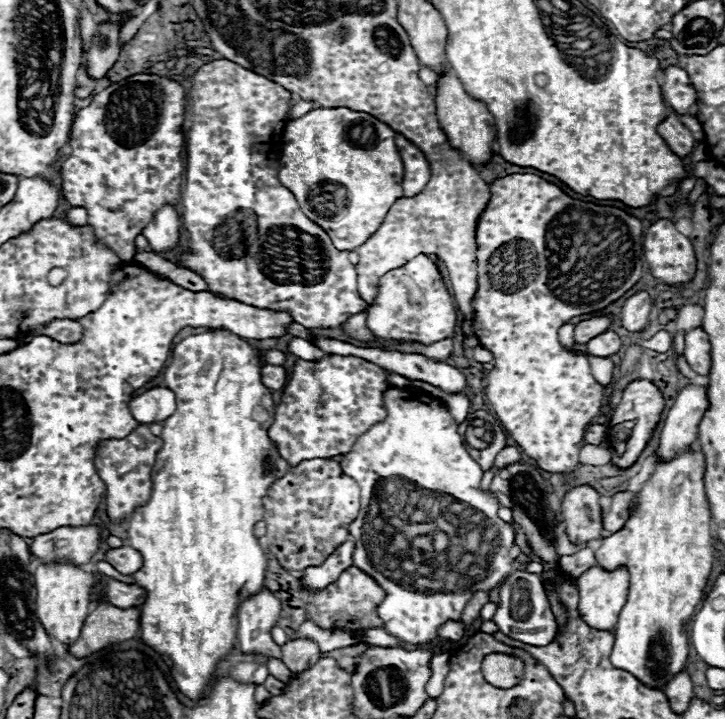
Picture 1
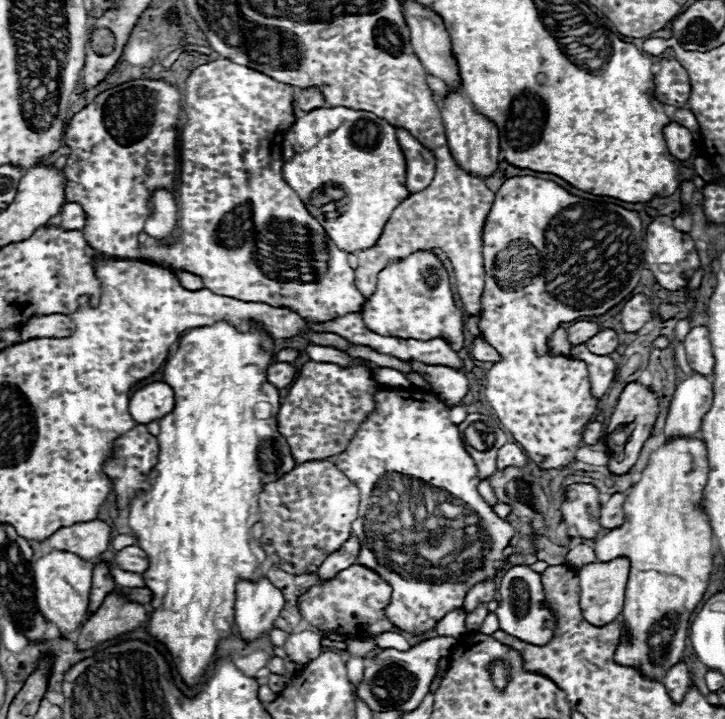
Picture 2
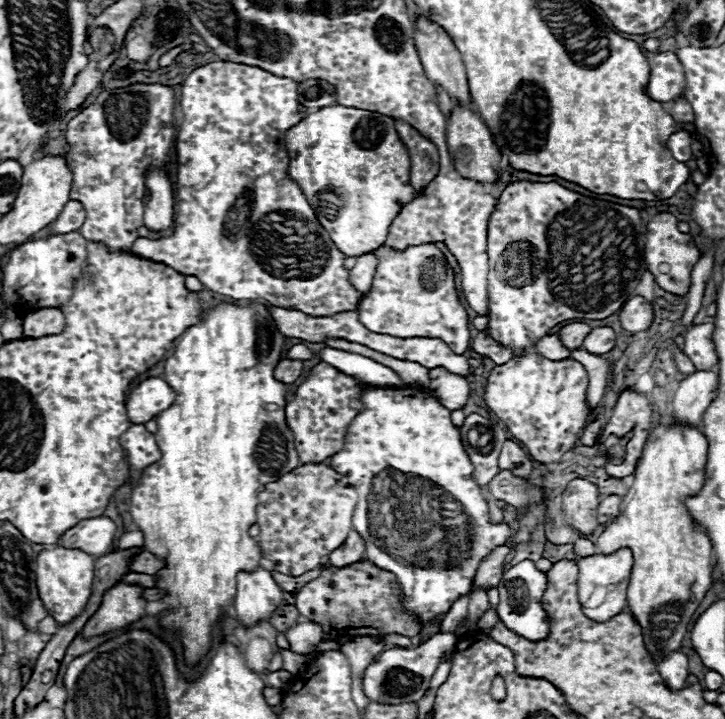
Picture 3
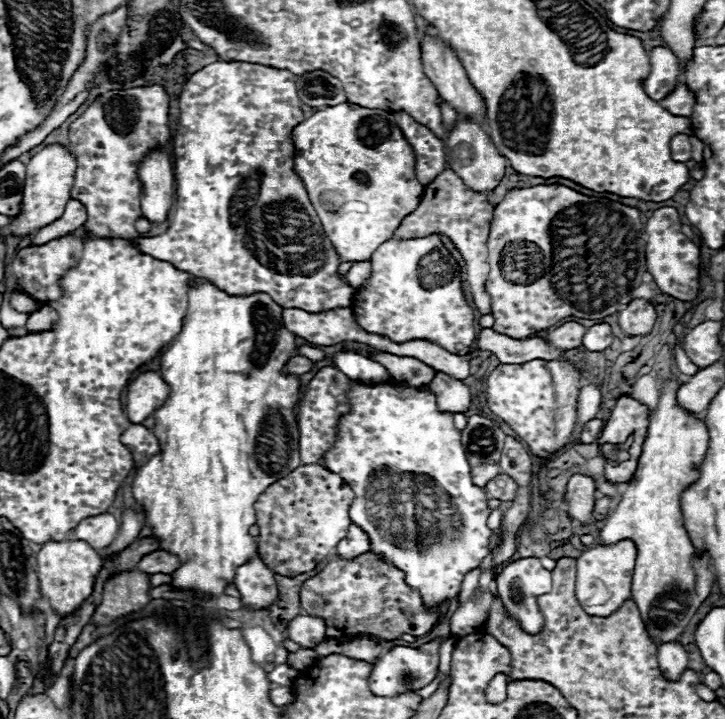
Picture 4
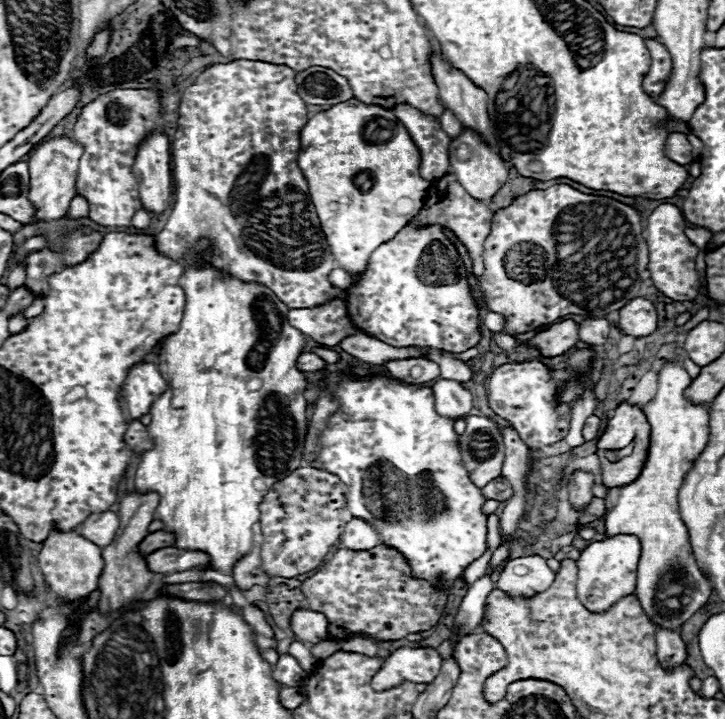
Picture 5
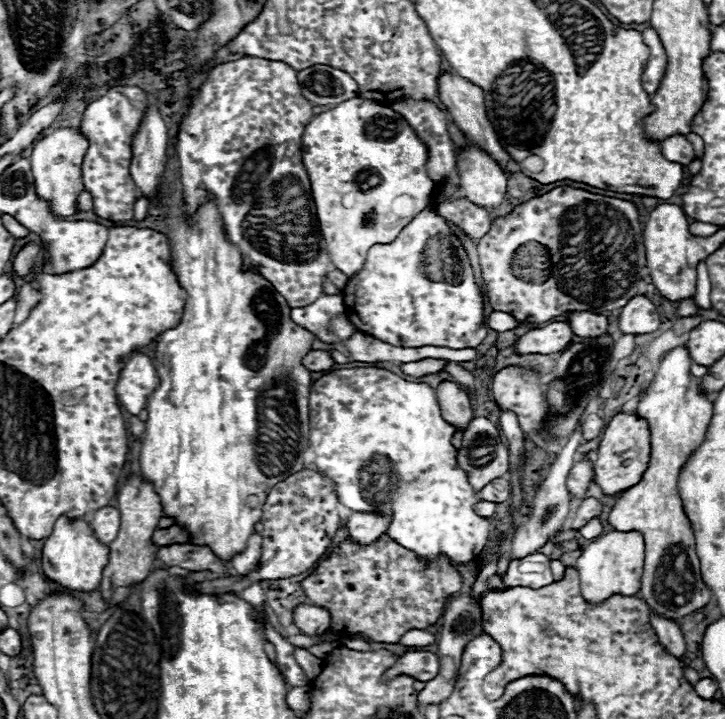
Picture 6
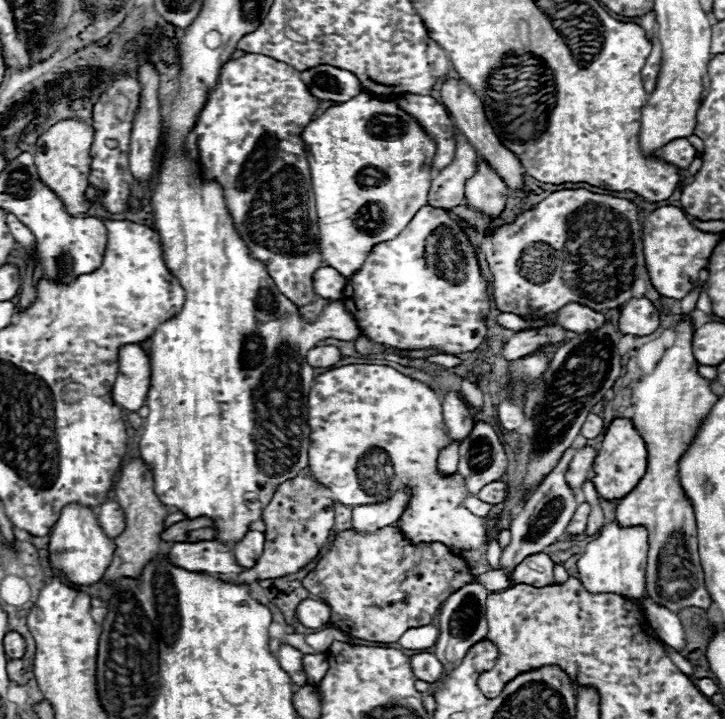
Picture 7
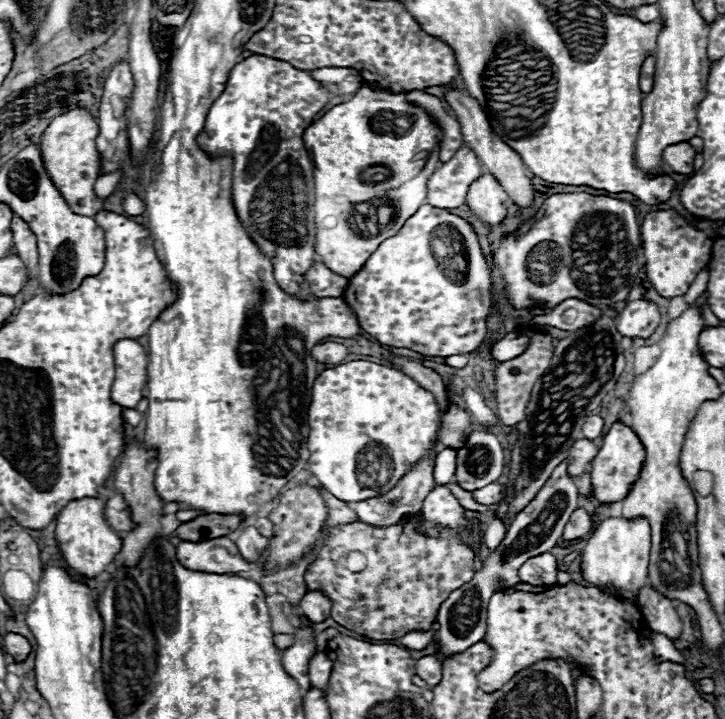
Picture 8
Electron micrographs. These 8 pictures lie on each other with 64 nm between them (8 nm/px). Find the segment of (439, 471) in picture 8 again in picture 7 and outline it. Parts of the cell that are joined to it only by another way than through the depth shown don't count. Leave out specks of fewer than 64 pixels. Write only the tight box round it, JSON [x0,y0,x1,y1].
[438,442,459,472]

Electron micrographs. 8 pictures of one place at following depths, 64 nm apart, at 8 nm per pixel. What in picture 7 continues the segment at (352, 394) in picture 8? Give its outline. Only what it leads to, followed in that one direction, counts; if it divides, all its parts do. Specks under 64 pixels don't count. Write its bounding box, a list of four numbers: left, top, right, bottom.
[308,364,488,556]

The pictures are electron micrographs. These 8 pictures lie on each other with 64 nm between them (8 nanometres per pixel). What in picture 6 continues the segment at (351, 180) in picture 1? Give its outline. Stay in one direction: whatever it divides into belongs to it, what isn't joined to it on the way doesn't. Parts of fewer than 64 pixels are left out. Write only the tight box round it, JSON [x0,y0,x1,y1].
[302,96,432,276]

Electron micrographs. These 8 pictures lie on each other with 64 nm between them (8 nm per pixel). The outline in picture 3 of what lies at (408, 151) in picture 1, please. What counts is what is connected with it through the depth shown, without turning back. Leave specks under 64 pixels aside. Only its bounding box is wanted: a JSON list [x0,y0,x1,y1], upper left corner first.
[396,122,440,192]

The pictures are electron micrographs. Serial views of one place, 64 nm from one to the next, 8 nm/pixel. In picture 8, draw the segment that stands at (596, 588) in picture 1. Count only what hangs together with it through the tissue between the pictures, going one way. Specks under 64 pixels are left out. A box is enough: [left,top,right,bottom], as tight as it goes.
[582,518,650,596]

